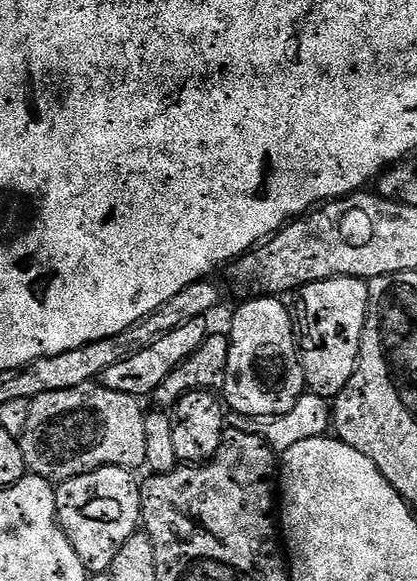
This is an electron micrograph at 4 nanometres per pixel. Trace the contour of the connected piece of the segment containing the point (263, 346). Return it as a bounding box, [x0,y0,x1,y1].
[220,295,307,417]

